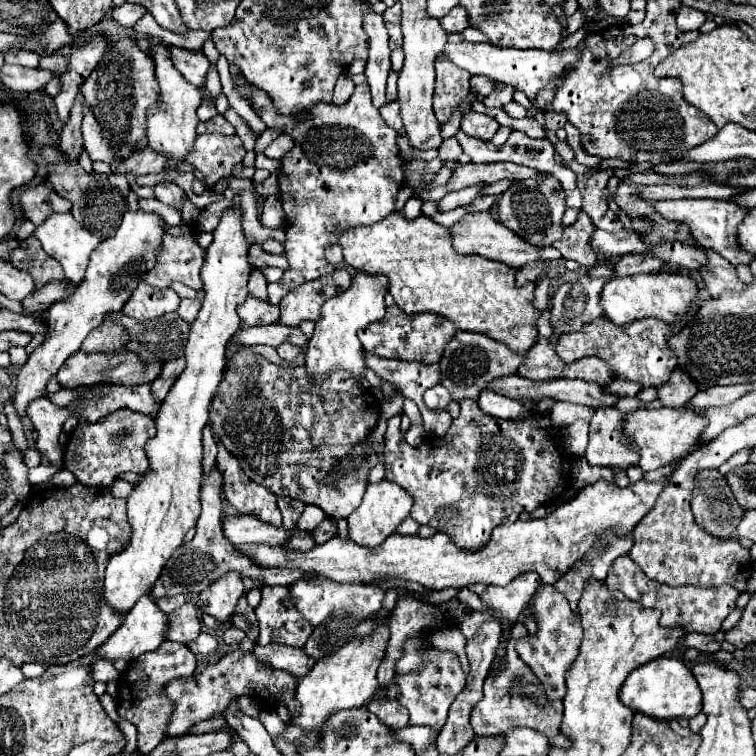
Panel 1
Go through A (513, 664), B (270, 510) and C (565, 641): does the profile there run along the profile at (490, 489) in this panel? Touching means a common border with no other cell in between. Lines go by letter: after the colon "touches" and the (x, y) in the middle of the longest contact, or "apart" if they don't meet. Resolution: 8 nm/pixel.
A: apart
B: apart
C: apart

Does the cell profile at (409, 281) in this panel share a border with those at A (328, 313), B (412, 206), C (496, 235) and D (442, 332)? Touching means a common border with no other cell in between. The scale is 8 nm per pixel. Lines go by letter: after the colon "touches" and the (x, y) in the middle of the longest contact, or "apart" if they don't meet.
A: touches (376, 274)
B: touches (409, 219)
C: touches (478, 254)
D: touches (428, 311)

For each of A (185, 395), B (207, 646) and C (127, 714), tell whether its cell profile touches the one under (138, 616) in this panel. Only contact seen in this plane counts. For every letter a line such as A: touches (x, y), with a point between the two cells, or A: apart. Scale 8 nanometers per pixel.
A: touches (136, 602)
B: apart
C: touches (148, 651)

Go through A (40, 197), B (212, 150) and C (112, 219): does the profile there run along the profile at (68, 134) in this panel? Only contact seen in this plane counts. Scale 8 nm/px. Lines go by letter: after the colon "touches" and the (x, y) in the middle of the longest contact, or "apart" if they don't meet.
A: apart
B: apart
C: touches (65, 156)

